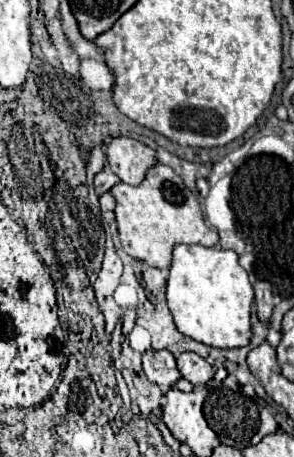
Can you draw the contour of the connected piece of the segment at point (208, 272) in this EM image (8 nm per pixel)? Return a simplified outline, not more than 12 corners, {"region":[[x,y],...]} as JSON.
{"region":[[177,245],[167,303],[207,347],[251,343],[235,251]]}

